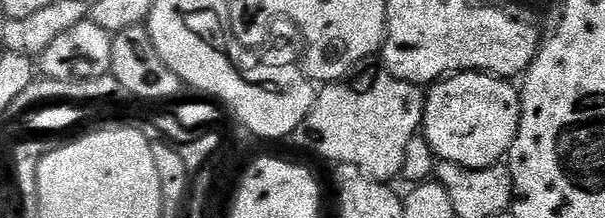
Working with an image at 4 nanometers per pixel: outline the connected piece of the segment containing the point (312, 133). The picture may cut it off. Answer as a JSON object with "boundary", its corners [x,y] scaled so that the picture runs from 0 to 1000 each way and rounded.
{"boundary":[[[636,330],[613,385],[607,413],[583,413],[572,385],[539,385],[519,436],[519,472],[502,532],[499,564],[491,578],[483,619],[483,651],[540,725],[550,752],[585,761],[597,798],[607,798],[625,835],[650,839],[668,771],[668,693],[674,642],[681,642],[693,610],[698,573],[698,518],[704,505],[704,431],[699,399],[686,394],[681,376],[669,376],[651,358]]]}

